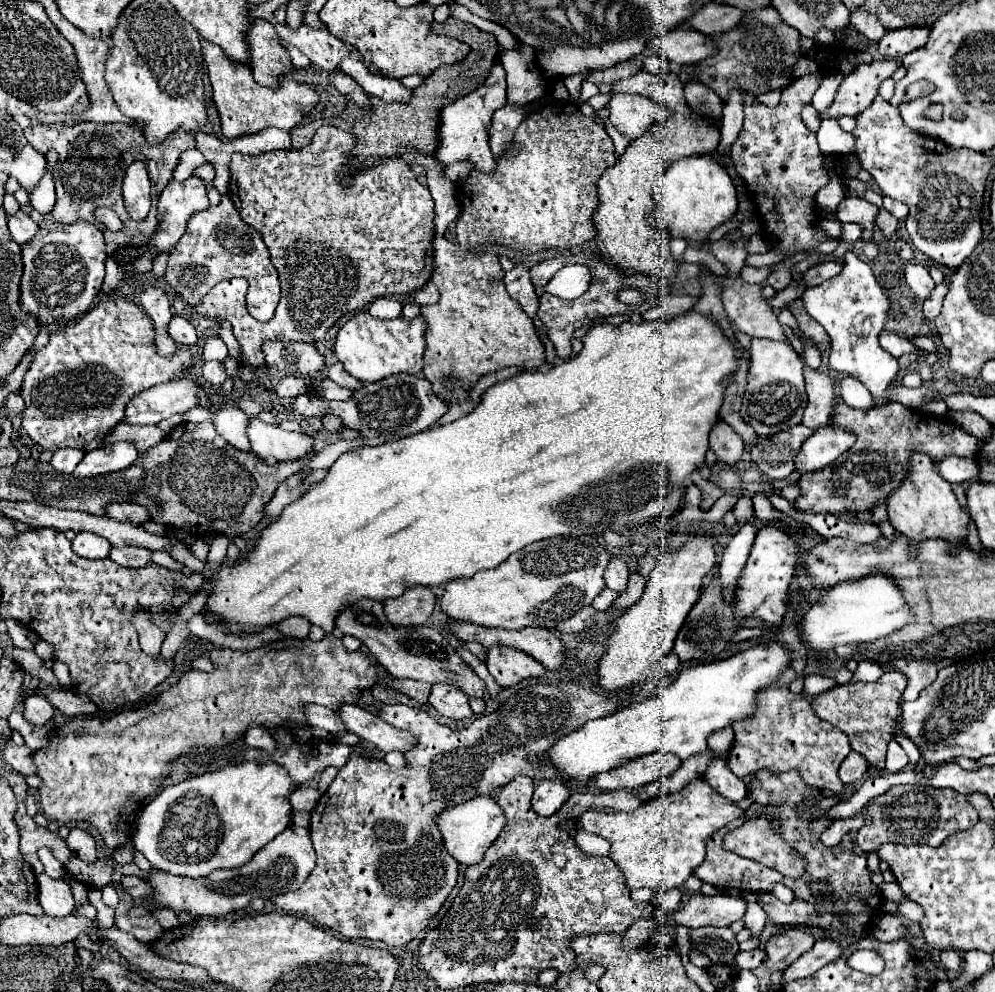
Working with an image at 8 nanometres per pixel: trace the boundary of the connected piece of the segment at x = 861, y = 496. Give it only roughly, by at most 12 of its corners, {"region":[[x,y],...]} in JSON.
{"region":[[899,402],[833,424],[857,442],[801,474],[795,508],[865,512],[903,482],[911,454],[975,458],[979,440]]}

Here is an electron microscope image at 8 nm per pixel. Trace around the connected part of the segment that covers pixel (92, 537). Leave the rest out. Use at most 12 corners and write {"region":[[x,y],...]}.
{"region":[[77,532],[75,554],[105,558],[111,548],[93,532]]}

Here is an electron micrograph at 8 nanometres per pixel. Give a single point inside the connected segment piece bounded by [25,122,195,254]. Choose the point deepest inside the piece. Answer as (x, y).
(88, 175)

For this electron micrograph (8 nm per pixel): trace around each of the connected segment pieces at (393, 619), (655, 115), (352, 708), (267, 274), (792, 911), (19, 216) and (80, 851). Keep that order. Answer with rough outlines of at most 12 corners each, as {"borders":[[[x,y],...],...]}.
{"borders":[[[413,586],[383,602],[393,626],[425,624],[435,608],[435,594]],[[611,92],[611,124],[629,140],[655,120],[659,104],[639,94]],[[357,704],[337,710],[345,728],[381,752],[405,752],[415,738]],[[229,196],[191,216],[165,276],[189,306],[217,282],[249,280],[259,322],[277,270]],[[761,896],[769,920],[779,926],[805,924],[819,906]],[[25,212],[9,216],[9,232],[19,246],[39,226]],[[73,828],[67,846],[81,860],[95,862],[95,840],[83,828]]]}

